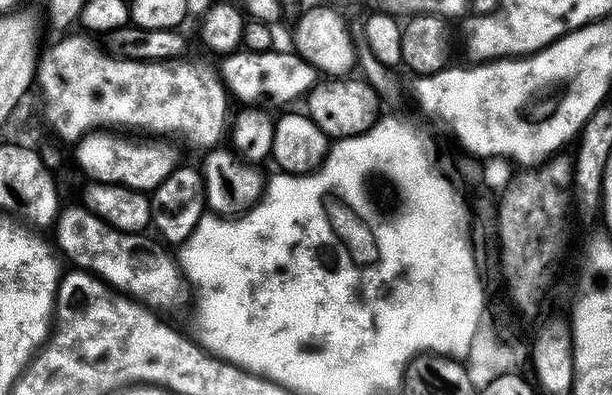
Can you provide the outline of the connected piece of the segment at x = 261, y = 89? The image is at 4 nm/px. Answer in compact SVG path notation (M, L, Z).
M241 51L225 56L223 84L227 92L240 103L252 105L264 103L269 97L276 105L288 105L291 101L303 98L312 92L318 84L317 70L313 69L303 57L292 54L249 53Z

